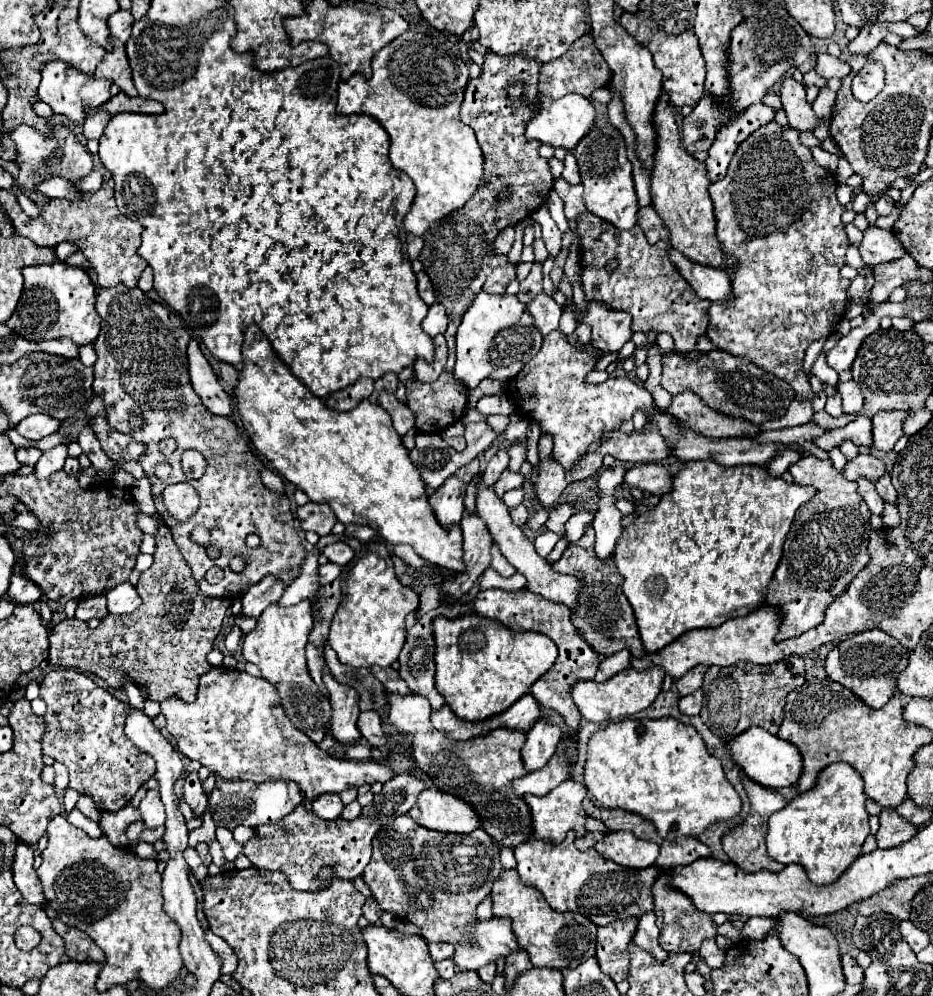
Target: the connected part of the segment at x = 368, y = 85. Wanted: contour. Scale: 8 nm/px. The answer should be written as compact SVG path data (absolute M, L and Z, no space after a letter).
M408 30L376 52L372 60L370 82L364 80L362 74L354 74L350 80L338 84L336 112L368 114L376 118L390 134L390 148L394 152L394 156L390 156L392 166L406 172L414 182L416 196L410 206L410 212L404 216L404 228L414 236L422 236L432 222L462 208L462 204L466 204L466 200L476 192L482 178L484 160L474 130L462 124L460 120L460 104L462 104L462 92L466 88L466 80L468 80L468 68L460 58L458 44L448 42L438 30L430 30L430 32Z

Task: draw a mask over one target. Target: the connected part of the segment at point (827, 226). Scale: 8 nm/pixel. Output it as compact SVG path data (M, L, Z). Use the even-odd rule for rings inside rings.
M776 120L752 132L738 146L728 176L710 184L718 240L726 254L738 258L738 266L730 270L736 298L710 306L708 336L716 348L744 356L766 372L786 380L796 390L796 400L800 402L814 400L816 396L808 382L810 376L802 370L804 352L814 340L834 330L848 306L846 290L850 280L840 276L848 248L844 222L840 220L846 208L836 200L836 188L834 174L814 162L810 148L800 142L800 132L780 126Z

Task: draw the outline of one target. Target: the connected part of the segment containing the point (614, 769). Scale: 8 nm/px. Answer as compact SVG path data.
M622 718L596 730L588 740L584 786L588 798L604 808L622 808L650 818L662 838L698 836L712 822L734 818L742 806L740 796L724 776L720 760L706 750L704 740L694 726L682 724L676 718Z

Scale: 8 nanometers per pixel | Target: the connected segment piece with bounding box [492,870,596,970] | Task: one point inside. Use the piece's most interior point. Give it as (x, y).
(553, 939)

